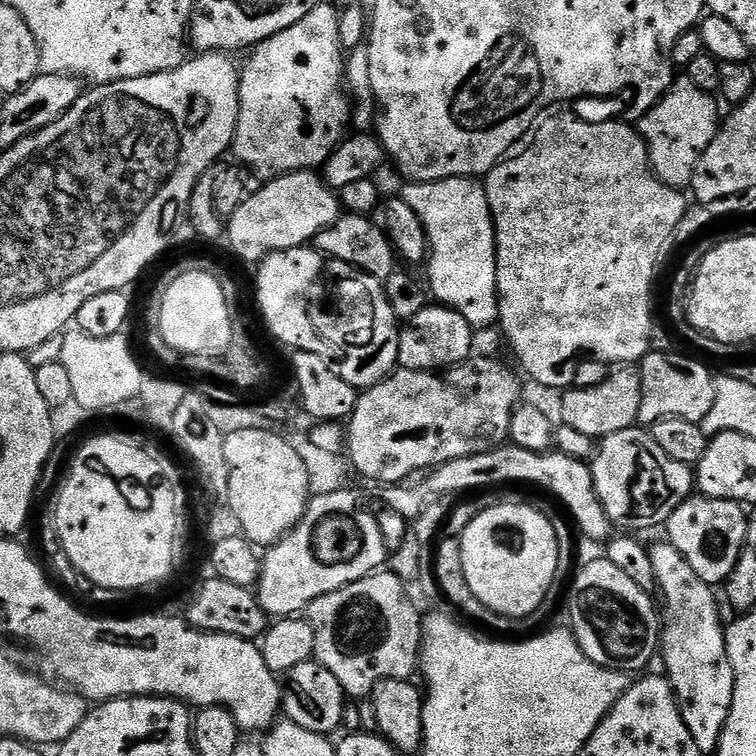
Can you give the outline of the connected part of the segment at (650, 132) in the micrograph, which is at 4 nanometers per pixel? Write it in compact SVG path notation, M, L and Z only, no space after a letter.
M687 78L673 79L671 88L659 102L639 117L638 131L648 147L648 157L656 176L671 188L687 189L694 178L694 170L710 142L715 138L722 123L722 112L716 109L711 95Z

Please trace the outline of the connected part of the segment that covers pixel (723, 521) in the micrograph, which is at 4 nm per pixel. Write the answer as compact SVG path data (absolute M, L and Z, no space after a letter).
M693 495L674 510L666 525L667 543L675 546L690 562L694 574L702 582L720 586L727 581L742 554L748 529L748 512L733 500L712 500L709 496Z

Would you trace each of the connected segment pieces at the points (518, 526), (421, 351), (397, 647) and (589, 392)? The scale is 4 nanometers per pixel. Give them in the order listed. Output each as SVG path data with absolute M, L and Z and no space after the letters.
M496 504L493 508L477 511L476 517L470 522L470 526L466 526L466 530L458 537L462 546L462 570L466 574L466 582L470 582L470 590L474 590L474 594L478 598L478 602L482 602L490 610L494 610L497 616L527 616L531 617L538 610L538 606L543 600L549 599L550 593L553 591L556 582L556 571L558 570L558 538L554 534L554 526L551 519L546 515L543 516L536 508L531 508L528 504Z
M430 306L422 310L422 314L414 314L414 318L400 328L397 365L405 372L430 373L457 367L473 355L472 336L474 329L462 314L453 308Z
M377 570L358 582L350 582L350 586L342 586L330 594L314 598L314 602L306 609L308 625L314 630L314 659L317 664L326 666L334 678L338 678L345 697L368 698L384 680L412 680L417 675L422 643L422 616L416 613L404 588L407 588L405 581L398 579L391 570Z
M624 366L613 376L592 384L589 388L573 386L563 393L560 400L560 420L566 426L579 430L594 441L605 440L610 434L618 434L618 430L637 427L642 406L642 382L639 371Z

